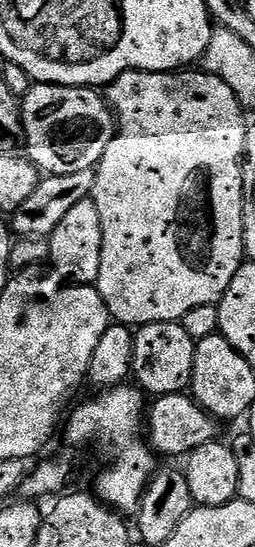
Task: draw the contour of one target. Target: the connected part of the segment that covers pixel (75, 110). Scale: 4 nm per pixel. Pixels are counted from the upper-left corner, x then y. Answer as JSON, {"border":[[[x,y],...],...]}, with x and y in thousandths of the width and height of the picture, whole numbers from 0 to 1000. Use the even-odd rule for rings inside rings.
{"border":[[[200,150],[129,154],[106,172],[90,174],[86,214],[106,287],[125,291],[145,311],[188,322],[373,311],[392,302],[416,271],[431,271],[431,256],[455,245],[463,229],[439,196],[388,163],[337,157],[208,157]]]}

